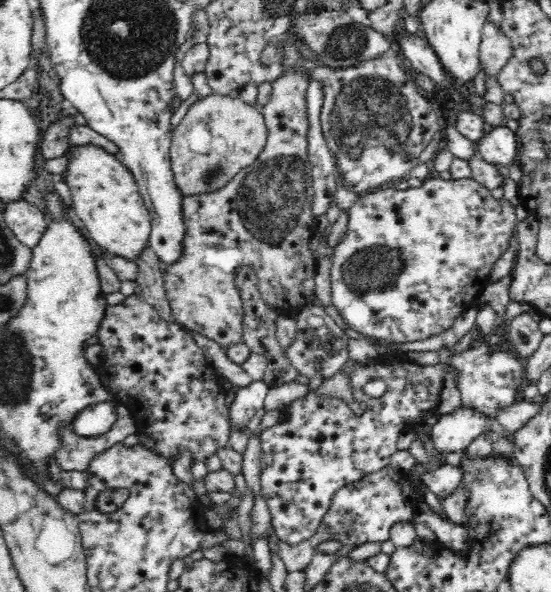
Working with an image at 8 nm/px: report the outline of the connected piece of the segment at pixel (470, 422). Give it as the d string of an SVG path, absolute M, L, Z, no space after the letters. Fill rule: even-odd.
M459 407L455 412L440 415L432 427L431 441L438 454L462 453L469 444L488 430L497 438L503 437L509 442L515 442L515 436L504 429L498 420L489 420L471 408Z

